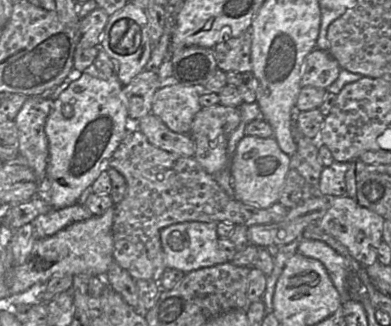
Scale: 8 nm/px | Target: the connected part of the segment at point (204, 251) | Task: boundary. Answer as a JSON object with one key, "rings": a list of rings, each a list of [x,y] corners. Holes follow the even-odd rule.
{"rings":[[[184,221],[161,229],[160,241],[167,269],[177,269],[188,274],[226,263],[226,255],[218,248],[217,223]],[[173,232],[179,232],[183,237],[184,248],[181,251],[173,250],[169,244]]]}

